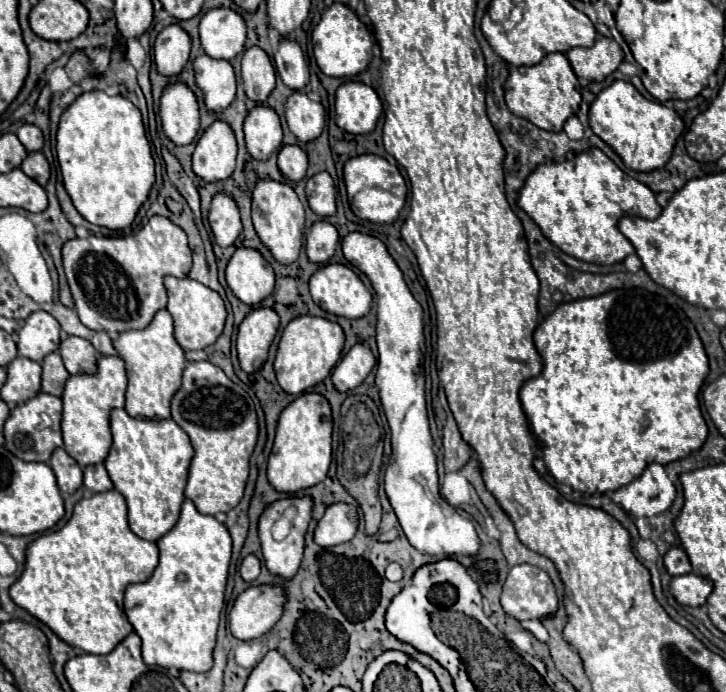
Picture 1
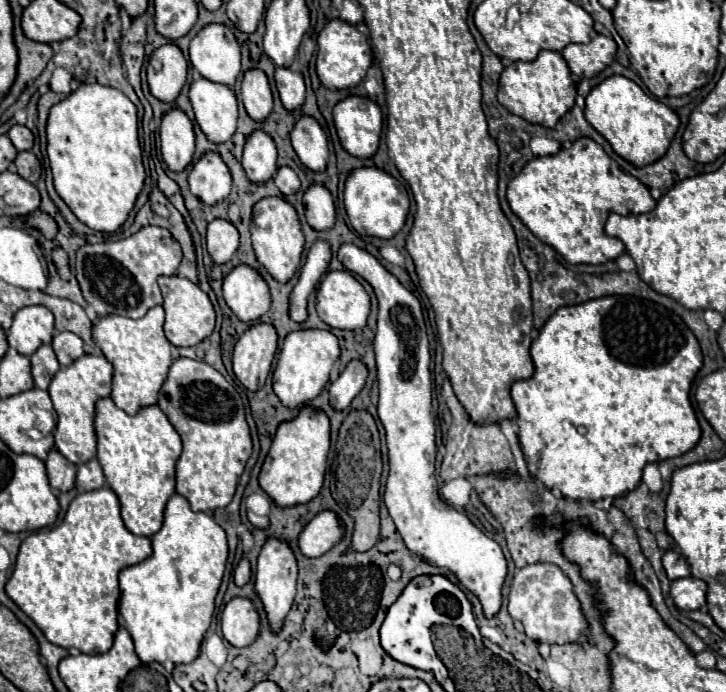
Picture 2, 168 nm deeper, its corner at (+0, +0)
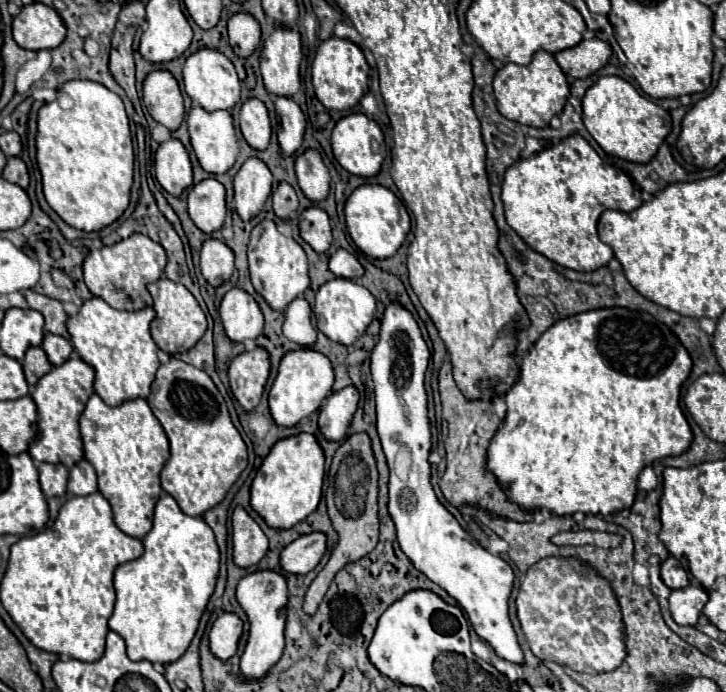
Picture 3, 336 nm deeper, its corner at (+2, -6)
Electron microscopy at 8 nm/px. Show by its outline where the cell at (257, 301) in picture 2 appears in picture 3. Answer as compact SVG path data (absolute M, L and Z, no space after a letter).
M232 288L224 296L220 304L220 318L224 332L232 342L256 340L264 326L264 318L256 300L240 288Z

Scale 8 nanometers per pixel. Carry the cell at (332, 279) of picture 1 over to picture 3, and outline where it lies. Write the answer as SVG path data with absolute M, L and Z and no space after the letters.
M334 278L322 284L320 290L316 292L316 304L314 304L316 326L332 342L338 342L344 346L354 344L364 334L368 324L374 320L374 312L376 312L376 298L364 286L354 284L352 280Z

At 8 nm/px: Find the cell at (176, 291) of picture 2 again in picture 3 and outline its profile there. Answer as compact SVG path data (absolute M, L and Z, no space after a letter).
M164 276L158 282L152 282L148 286L148 292L154 300L152 306L156 310L156 318L150 324L150 332L156 346L168 354L180 354L190 350L206 332L206 316L198 306L196 298L182 284L176 284Z

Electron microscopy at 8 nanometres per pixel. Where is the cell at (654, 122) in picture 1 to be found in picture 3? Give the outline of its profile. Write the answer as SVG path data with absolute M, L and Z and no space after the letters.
M600 76L582 98L582 120L606 154L646 164L670 132L670 114L620 76Z

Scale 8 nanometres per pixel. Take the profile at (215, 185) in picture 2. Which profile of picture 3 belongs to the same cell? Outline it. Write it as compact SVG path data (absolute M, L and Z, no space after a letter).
M214 178L196 184L188 194L188 214L204 234L220 230L226 216L224 186Z

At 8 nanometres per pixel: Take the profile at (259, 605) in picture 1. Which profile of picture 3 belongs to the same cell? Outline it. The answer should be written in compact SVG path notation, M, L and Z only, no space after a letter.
M226 612L218 616L208 634L210 652L220 660L228 660L230 656L234 656L238 650L238 640L242 636L242 628L244 624L236 614Z

